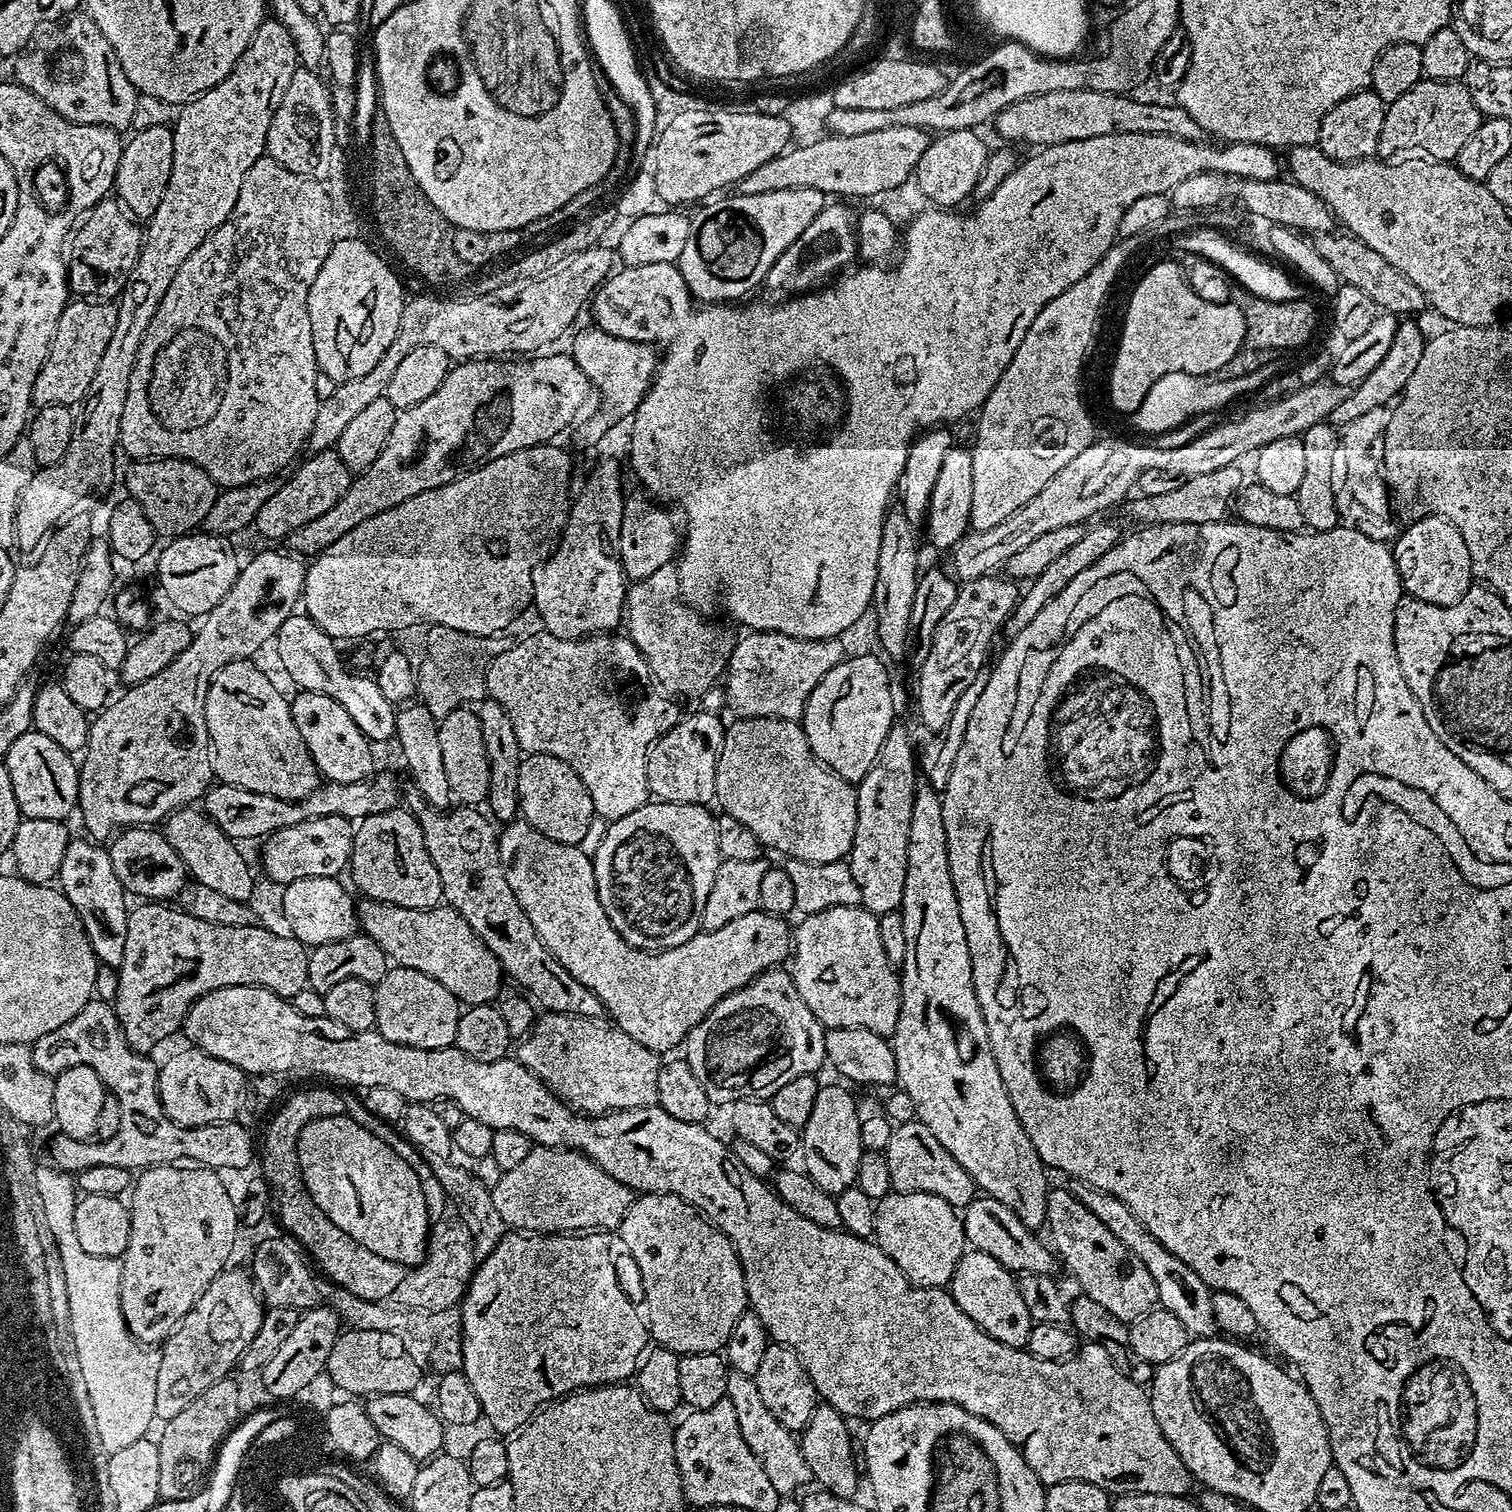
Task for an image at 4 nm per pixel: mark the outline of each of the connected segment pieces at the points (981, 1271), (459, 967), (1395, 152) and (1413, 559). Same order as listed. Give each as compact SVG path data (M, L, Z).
M968 1250L961 1255L956 1268L953 1269L952 1277L946 1285L946 1292L949 1292L947 1295L951 1303L964 1319L982 1329L991 1340L1011 1345L1015 1341L1012 1339L1016 1336L1017 1309L1014 1307L1010 1284L1007 1284L1004 1279L1006 1279L1006 1273L1000 1264L986 1254Z
M370 899L363 903L360 928L393 960L393 965L419 972L433 985L441 984L450 995L468 1004L464 1006L481 1006L497 999L496 984L484 965L485 957L451 911L440 906L399 908Z
M1422 78L1413 88L1406 90L1402 98L1387 105L1384 110L1384 121L1380 137L1376 142L1377 153L1384 158L1400 158L1403 152L1413 152L1413 157L1427 158L1432 162L1452 162L1462 146L1469 141L1470 136L1477 130L1482 121L1480 111L1474 106L1468 89L1463 83L1454 80L1430 80Z
M1423 515L1401 535L1395 537L1392 549L1399 570L1401 589L1413 600L1448 608L1465 597L1474 584L1470 550L1458 528L1441 516Z

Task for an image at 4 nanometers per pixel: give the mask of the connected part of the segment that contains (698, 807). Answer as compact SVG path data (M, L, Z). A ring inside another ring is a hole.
M659 802L641 803L630 814L626 814L622 818L611 821L607 825L608 828L600 836L600 841L596 844L596 849L592 852L592 884L596 887L596 900L600 903L600 908L604 911L603 919L608 919L607 927L613 933L617 932L619 943L624 944L628 948L638 948L641 952L655 952L661 948L672 947L674 941L681 935L680 931L684 928L684 923L690 920L694 912L694 900L692 904L692 871L700 864L700 851L706 848L706 837L708 834L708 826L710 823L710 815L703 808L703 803L694 804L662 804Z

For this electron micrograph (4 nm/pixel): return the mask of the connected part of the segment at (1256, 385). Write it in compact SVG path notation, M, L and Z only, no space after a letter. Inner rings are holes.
M1260 368L1257 372L1248 372L1245 376L1232 376L1229 380L1216 380L1220 378L1208 378L1203 382L1199 376L1182 374L1166 374L1151 384L1143 396L1143 400L1132 413L1130 422L1138 422L1146 428L1161 428L1163 433L1171 433L1172 428L1187 422L1191 416L1200 416L1203 412L1212 412L1215 408L1224 408L1231 400L1244 396L1247 392L1255 393L1270 379L1270 373Z

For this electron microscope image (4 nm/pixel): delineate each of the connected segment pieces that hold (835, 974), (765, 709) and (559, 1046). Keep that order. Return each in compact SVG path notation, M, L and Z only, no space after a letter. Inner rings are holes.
M847 902L835 904L834 907L826 909L824 912L815 912L803 917L799 921L801 924L797 928L793 927L790 932L790 964L792 960L792 976L790 972L790 988L794 993L795 999L802 1005L805 1013L812 1012L812 1016L818 1023L824 1024L825 1029L830 1028L857 1028L858 1030L868 1030L884 1034L889 1031L890 1025L894 1020L894 1001L897 999L898 992L894 987L894 972L884 965L884 956L880 953L880 940L876 937L877 917L871 912L859 906L851 908Z
M749 631L744 637L741 635L722 675L725 706L738 720L774 718L791 721L799 717L816 683L845 659L846 652L840 649L840 643L836 638L802 640L777 632Z
M572 1014L541 1015L527 1035L519 1041L518 1063L528 1069L551 1095L563 1101L569 1109L584 1114L603 1114L614 1112L617 1108L641 1107L650 1092L654 1064L648 1061L649 1053L640 1044L635 1044L624 1032L608 1028L599 1028L588 1020L575 1020Z

